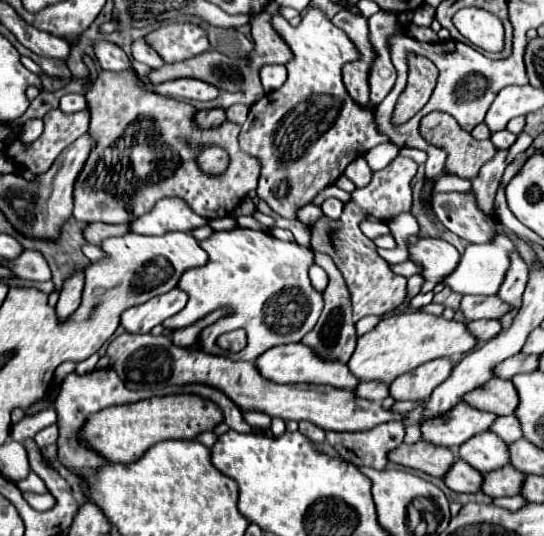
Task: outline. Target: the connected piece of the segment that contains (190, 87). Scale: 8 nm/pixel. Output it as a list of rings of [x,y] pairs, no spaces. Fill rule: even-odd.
[[[190,78],[170,80],[170,82],[164,82],[164,84],[158,84],[154,88],[144,86],[142,82],[140,82],[140,86],[146,92],[154,90],[156,94],[162,94],[162,96],[174,96],[174,98],[186,98],[186,100],[208,102],[208,100],[216,100],[216,96],[218,96],[218,90],[212,84],[206,84],[202,80],[190,80]]]

